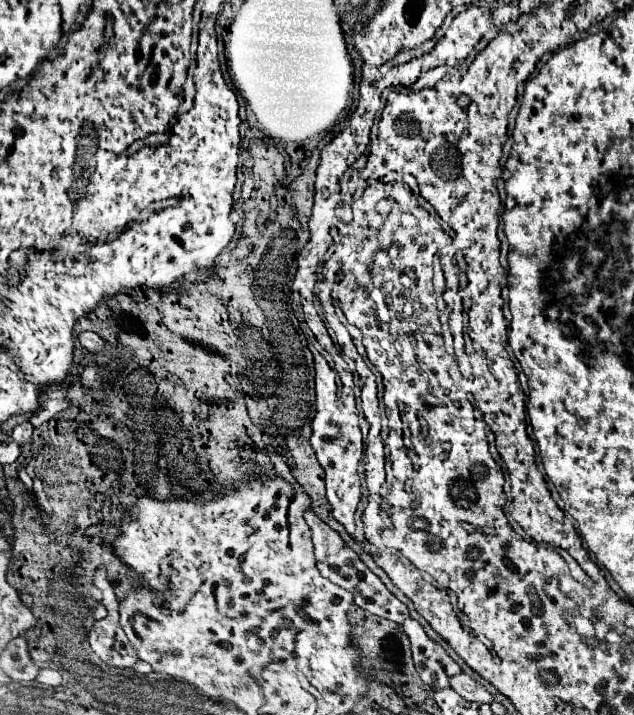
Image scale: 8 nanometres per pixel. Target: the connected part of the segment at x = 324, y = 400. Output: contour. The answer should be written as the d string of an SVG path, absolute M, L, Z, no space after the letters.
M334 371L334 391L322 391L322 383L316 383L316 417L312 419L310 443L316 451L320 465L326 471L326 493L332 505L332 513L346 527L346 531L354 535L354 527L356 527L354 515L362 499L362 483L358 477L358 469L364 453L364 441L356 417L344 413L344 409L338 407L336 371Z

